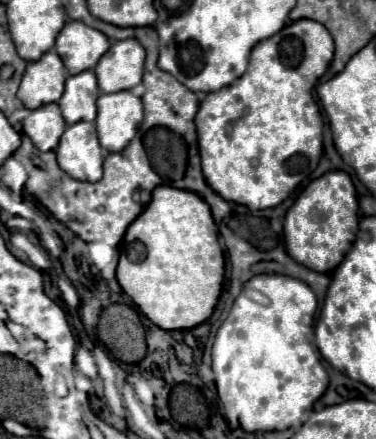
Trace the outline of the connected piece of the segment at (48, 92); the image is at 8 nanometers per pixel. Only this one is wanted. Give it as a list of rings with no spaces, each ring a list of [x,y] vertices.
[[[47,51],[39,61],[27,63],[17,97],[27,109],[37,109],[45,103],[55,103],[63,95],[67,73],[55,51]]]

